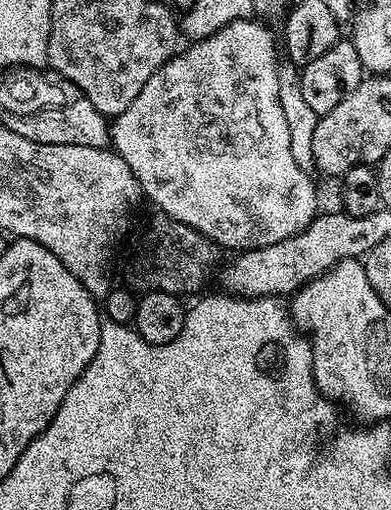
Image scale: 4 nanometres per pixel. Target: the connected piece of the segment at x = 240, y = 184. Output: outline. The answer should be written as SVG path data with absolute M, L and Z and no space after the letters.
M257 18L234 20L231 24L224 25L218 32L212 33L206 39L191 42L187 51L179 50L171 59L136 93L136 101L124 109L124 113L113 116L110 129L110 143L112 150L128 163L135 179L141 187L141 194L146 199L150 198L158 206L161 214L172 217L208 237L219 248L231 247L231 252L241 253L251 251L254 247L267 247L281 239L292 237L300 233L316 218L314 211L314 183L307 171L296 165L296 157L292 157L292 141L288 141L288 120L284 118L284 109L280 105L278 96L278 68L280 60L274 56L274 35Z

